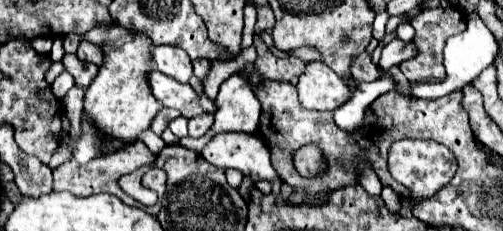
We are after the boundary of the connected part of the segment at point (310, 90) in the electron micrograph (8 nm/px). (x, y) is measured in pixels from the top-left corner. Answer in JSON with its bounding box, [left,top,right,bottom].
[296,62,352,110]

